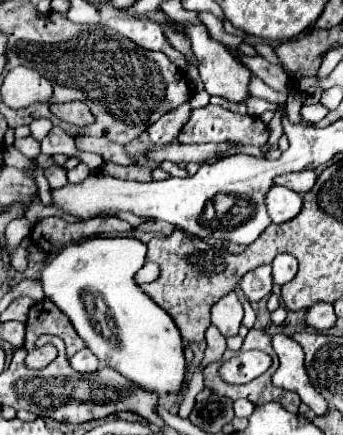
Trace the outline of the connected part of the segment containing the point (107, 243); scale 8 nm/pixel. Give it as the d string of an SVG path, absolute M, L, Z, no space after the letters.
M92 237L80 243L62 247L50 261L44 263L40 283L44 297L50 299L64 315L68 315L76 333L84 339L86 347L92 349L102 367L112 367L126 379L138 383L148 391L178 393L186 375L184 345L178 327L172 317L162 311L134 281L136 271L146 263L146 245L132 237Z

